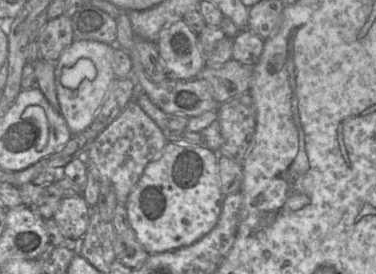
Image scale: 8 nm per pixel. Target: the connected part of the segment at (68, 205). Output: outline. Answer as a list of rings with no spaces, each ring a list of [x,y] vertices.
[[[82,196],[63,197],[52,218],[64,236],[78,240],[89,225],[89,205]]]

